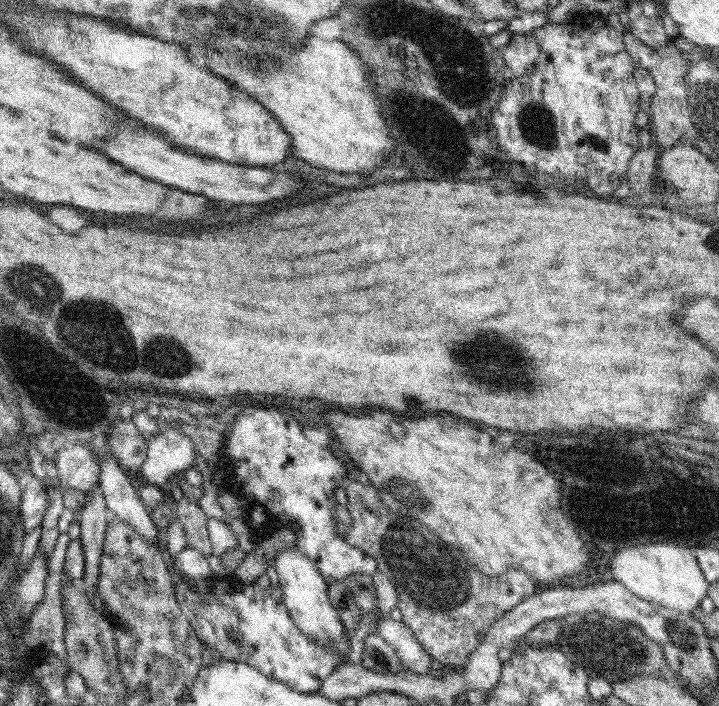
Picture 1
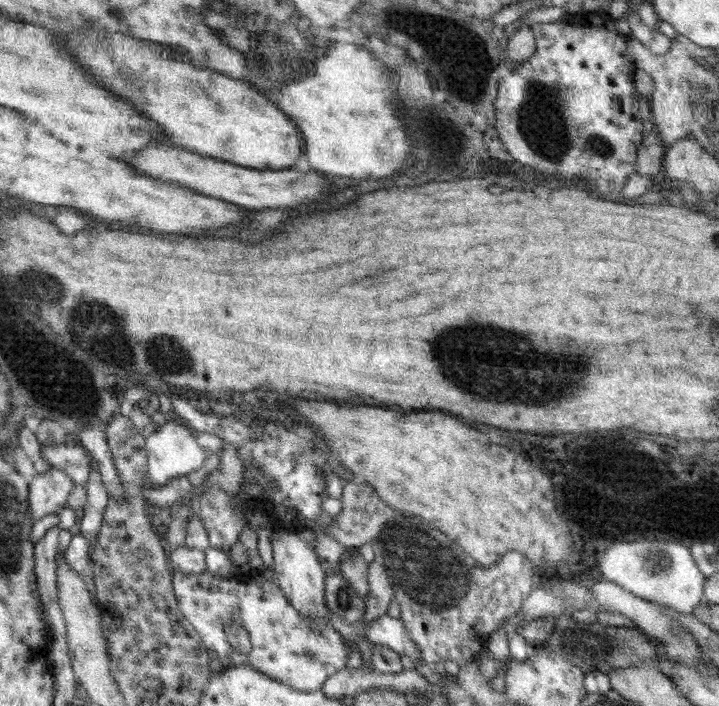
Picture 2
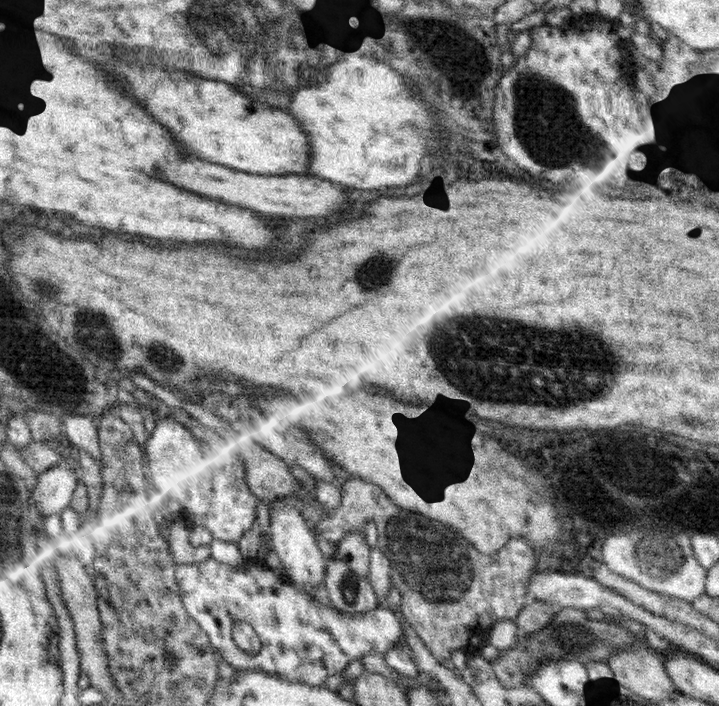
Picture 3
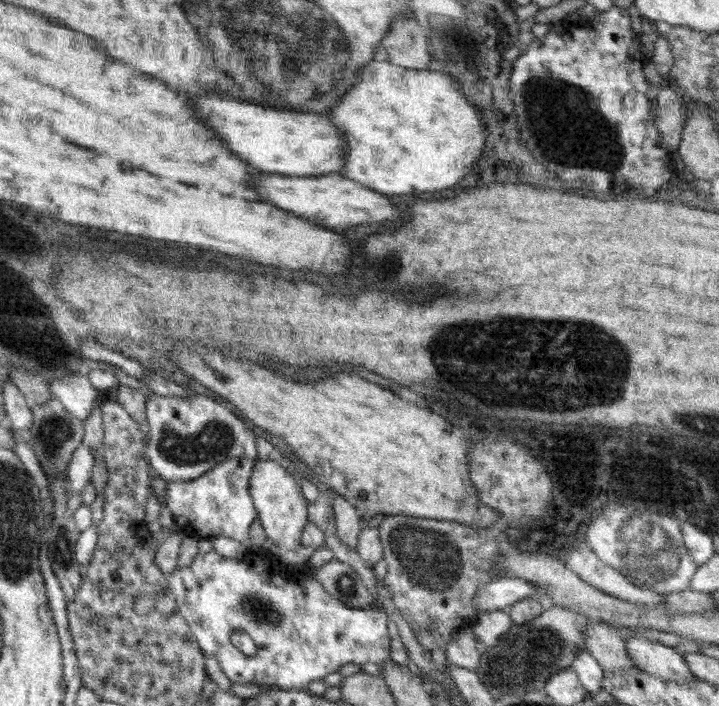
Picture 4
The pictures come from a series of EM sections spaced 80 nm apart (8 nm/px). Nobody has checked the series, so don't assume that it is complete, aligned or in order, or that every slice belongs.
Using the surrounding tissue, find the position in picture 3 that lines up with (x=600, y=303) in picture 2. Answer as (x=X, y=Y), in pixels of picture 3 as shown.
(x=605, y=299)

